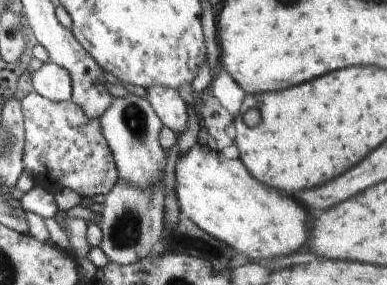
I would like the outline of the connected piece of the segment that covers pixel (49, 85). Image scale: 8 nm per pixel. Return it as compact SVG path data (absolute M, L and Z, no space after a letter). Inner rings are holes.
M44 62L32 75L34 92L53 102L71 99L72 85L68 71L54 62Z

